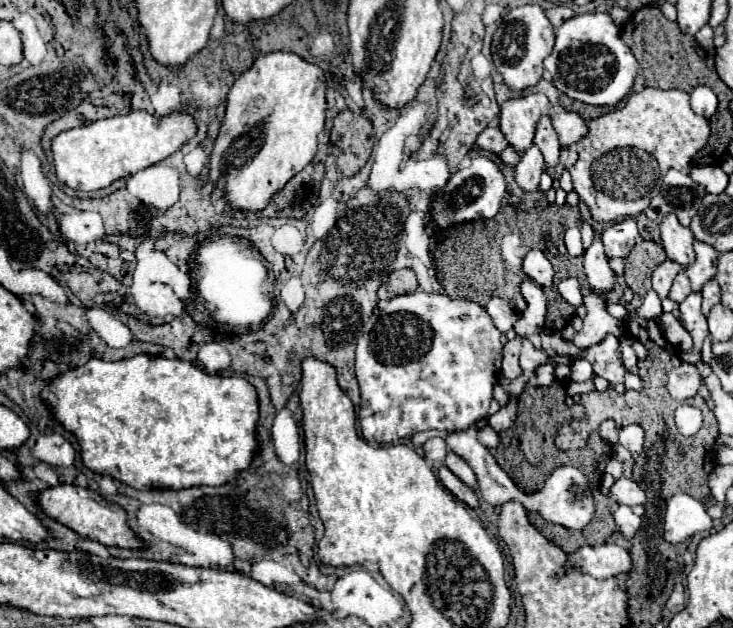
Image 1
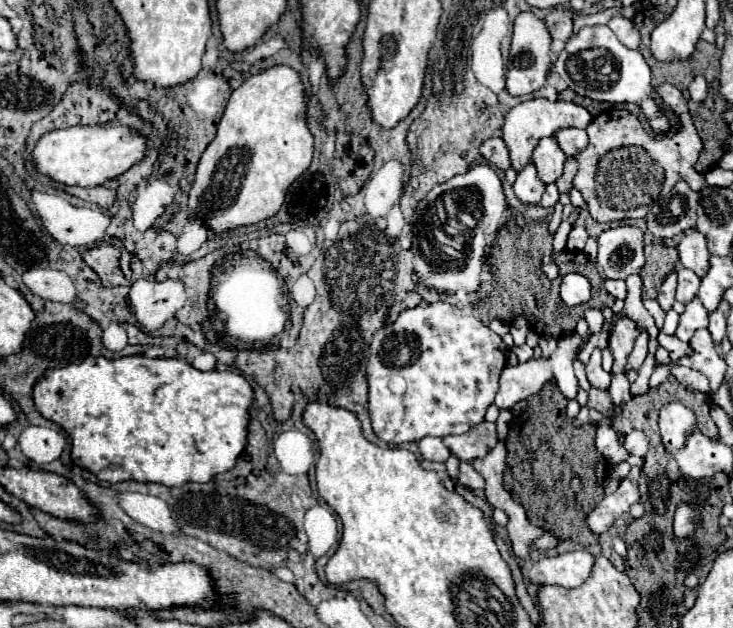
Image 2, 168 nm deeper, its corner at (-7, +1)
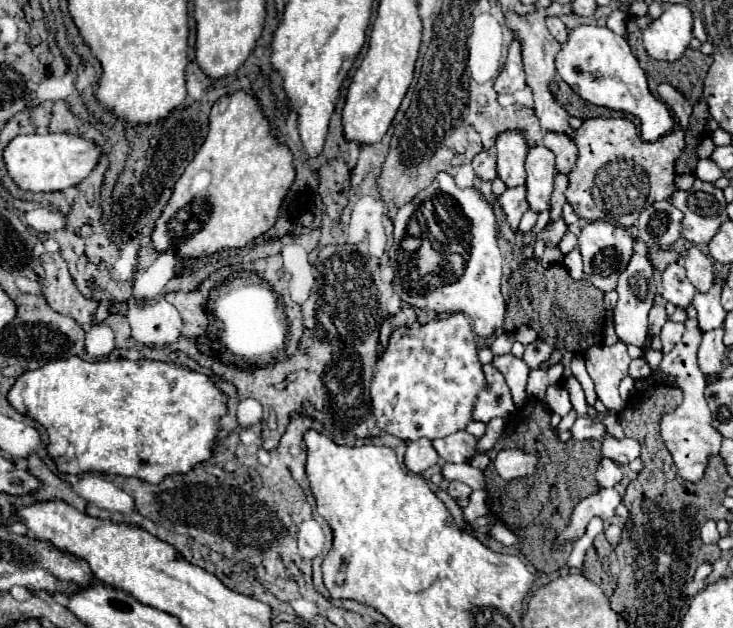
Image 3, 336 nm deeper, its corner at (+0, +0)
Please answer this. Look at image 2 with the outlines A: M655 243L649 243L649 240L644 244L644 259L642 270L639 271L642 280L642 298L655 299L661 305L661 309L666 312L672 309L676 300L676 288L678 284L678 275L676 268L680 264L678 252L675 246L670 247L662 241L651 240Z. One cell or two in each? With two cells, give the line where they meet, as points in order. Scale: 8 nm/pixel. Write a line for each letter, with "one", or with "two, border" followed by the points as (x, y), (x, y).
A: two, border (675, 270), (673, 269), (659, 284), (657, 297)

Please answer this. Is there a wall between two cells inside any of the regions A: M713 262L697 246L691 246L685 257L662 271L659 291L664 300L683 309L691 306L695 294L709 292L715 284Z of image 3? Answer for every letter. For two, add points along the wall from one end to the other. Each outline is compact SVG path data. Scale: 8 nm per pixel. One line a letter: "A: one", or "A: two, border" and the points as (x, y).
A: two, border (681, 259), (686, 277), (697, 292)

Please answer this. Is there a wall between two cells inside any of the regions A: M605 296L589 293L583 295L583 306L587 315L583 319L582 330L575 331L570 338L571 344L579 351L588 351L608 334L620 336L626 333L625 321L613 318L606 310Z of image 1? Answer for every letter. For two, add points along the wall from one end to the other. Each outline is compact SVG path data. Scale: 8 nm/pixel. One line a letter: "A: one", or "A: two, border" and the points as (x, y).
A: one

